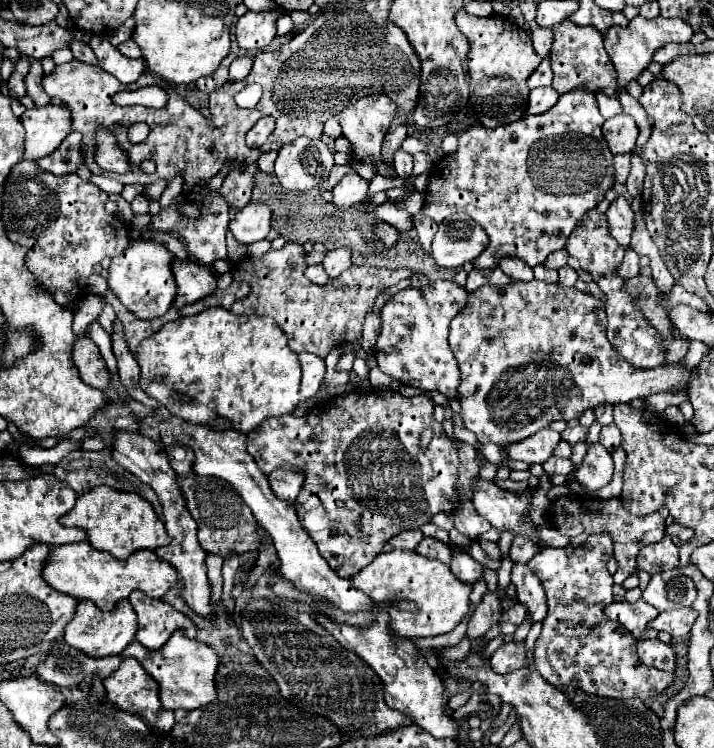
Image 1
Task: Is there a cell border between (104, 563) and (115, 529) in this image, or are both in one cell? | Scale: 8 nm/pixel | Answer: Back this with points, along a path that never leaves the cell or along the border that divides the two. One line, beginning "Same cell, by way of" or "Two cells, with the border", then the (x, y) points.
Two cells, with the border (86, 540), (96, 550), (108, 552), (108, 554), (120, 560), (125, 560), (130, 554), (138, 550), (154, 551)

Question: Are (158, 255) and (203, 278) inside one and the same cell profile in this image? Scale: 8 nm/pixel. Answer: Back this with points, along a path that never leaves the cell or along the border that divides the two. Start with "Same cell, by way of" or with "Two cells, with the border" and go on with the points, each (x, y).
Two cells, with the border (172, 307), (172, 304), (174, 303), (177, 294), (177, 282), (175, 281), (172, 272), (172, 264), (175, 260), (175, 257)

